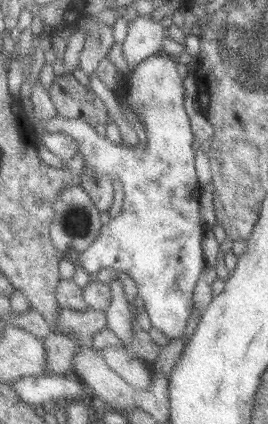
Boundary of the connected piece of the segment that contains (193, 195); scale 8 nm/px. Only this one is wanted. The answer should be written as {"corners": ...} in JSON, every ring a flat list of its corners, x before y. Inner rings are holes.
{"corners":[[166,54,149,56,131,70,127,76,125,100,132,111,142,117,146,136,144,150,138,143,131,148,122,145,112,148,107,139,99,136,84,118,66,119,56,116,50,121,40,123,44,126,45,133,66,134,76,142,77,153,82,156,83,170,90,170,96,176,108,176,112,182,118,180,123,190,120,214,101,225,101,231,96,233,88,247,78,254,77,261,80,262,81,270,89,275,99,269,112,268,117,273,127,274,134,281,137,298,144,303,152,328,156,328,170,340,180,337,185,329,193,308,192,290,198,274,202,273,205,267,200,243,207,226,198,214,201,192,195,178,194,150,191,147,194,140,189,116,183,106,183,94,183,82,176,73,176,60]]}

